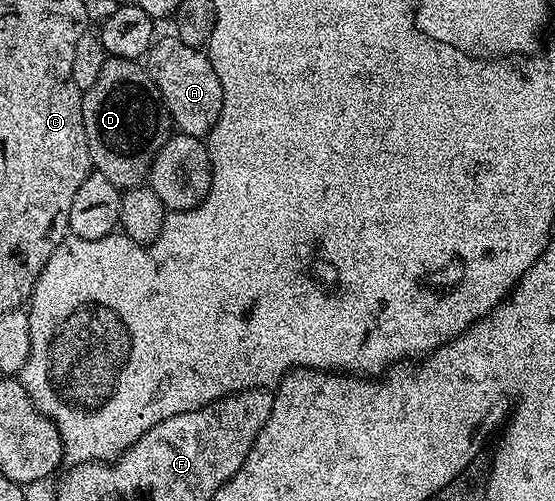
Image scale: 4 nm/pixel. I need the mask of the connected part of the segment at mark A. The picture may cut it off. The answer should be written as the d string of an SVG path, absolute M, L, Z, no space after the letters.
M176 36L169 37L159 37L148 51L150 76L162 94L162 101L173 125L181 133L205 139L220 116L222 107L220 80L212 68L209 57L199 47L184 44Z

